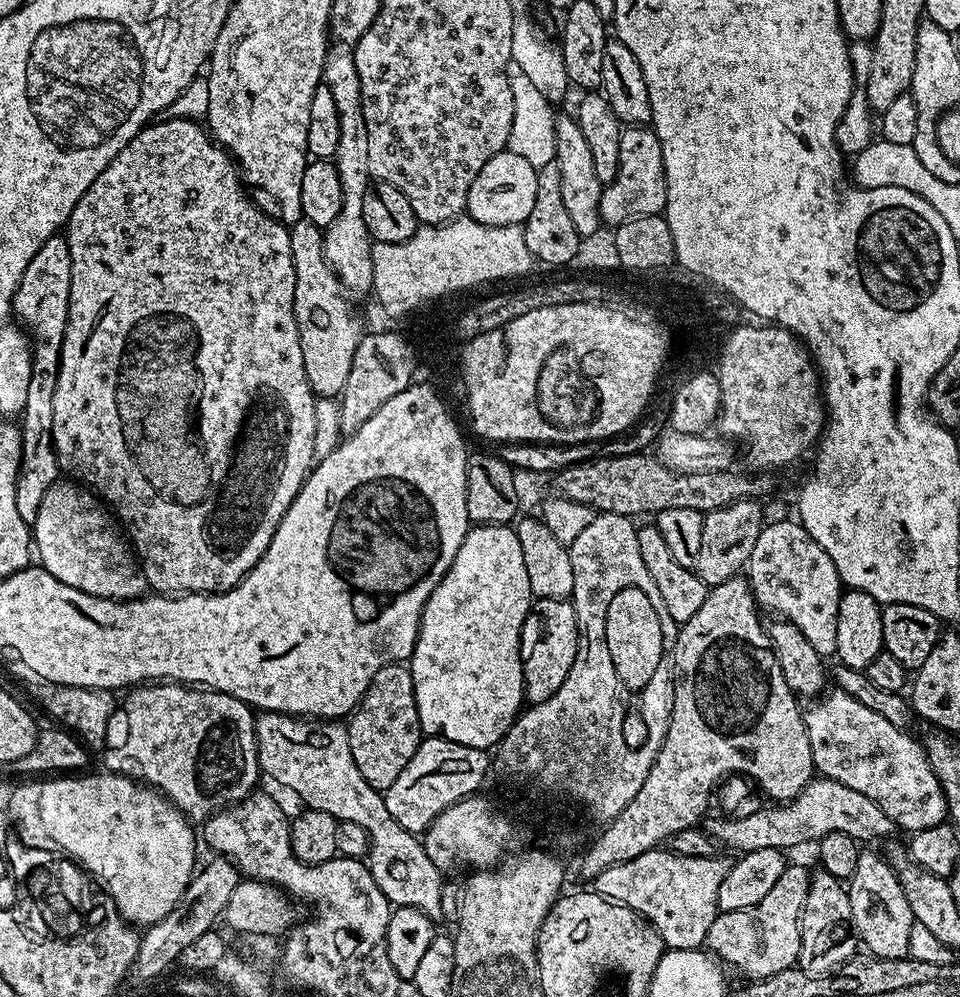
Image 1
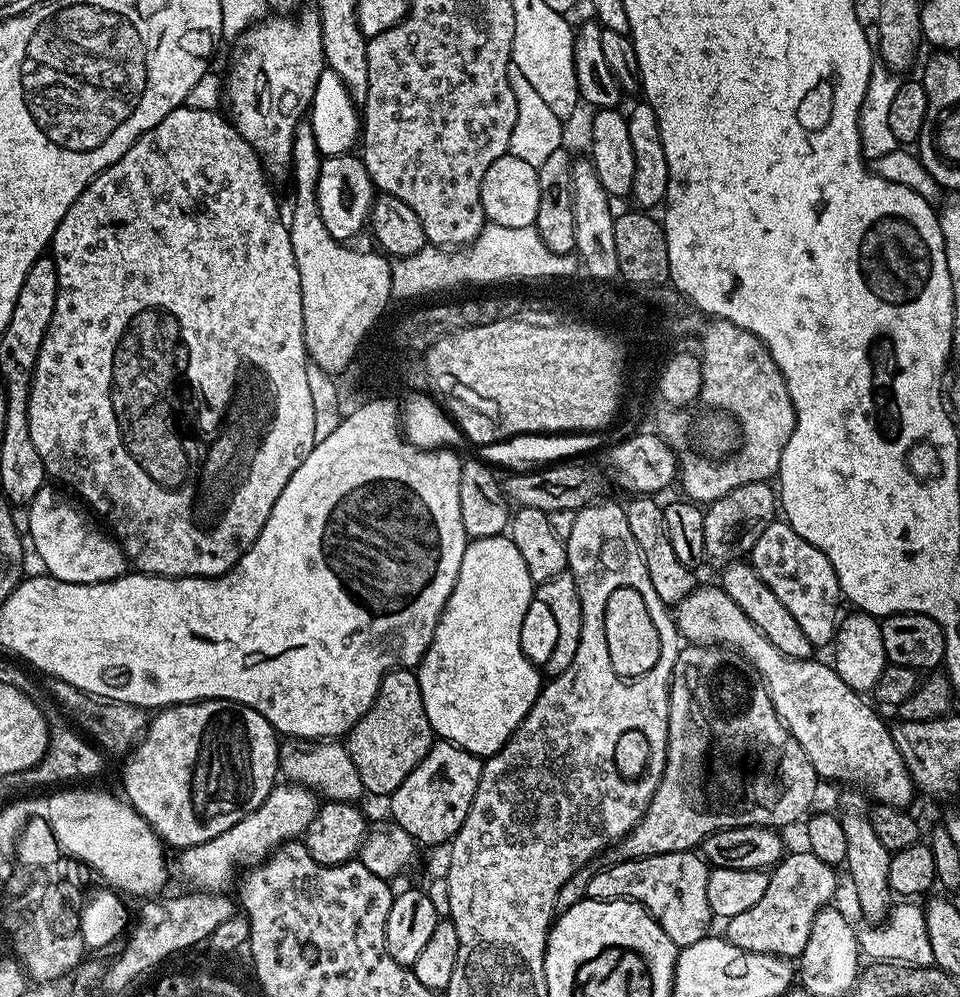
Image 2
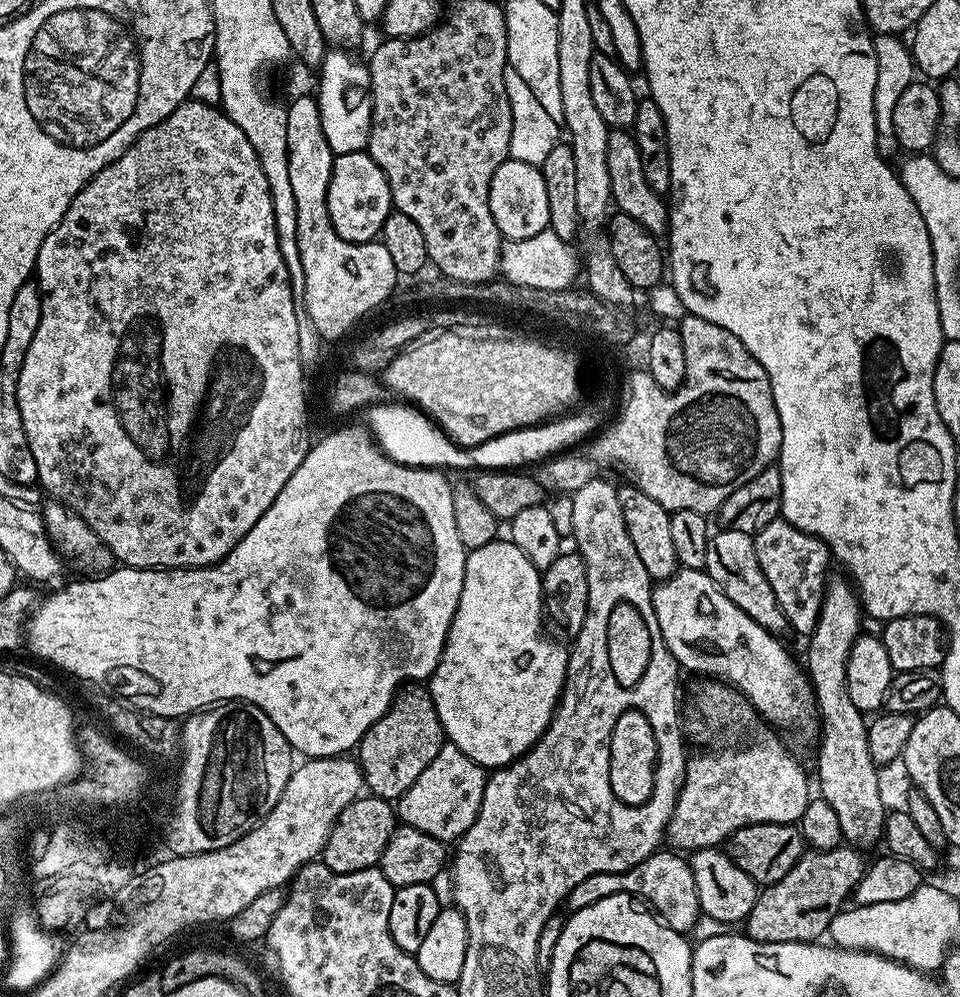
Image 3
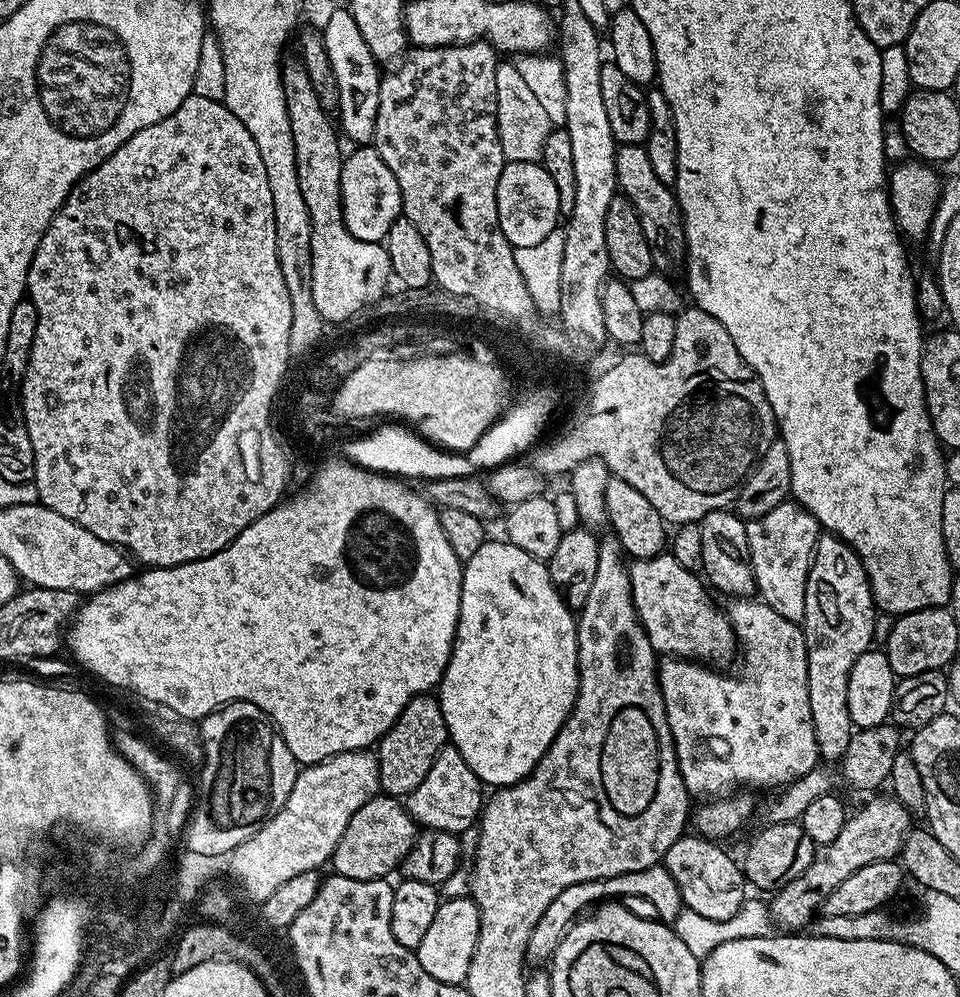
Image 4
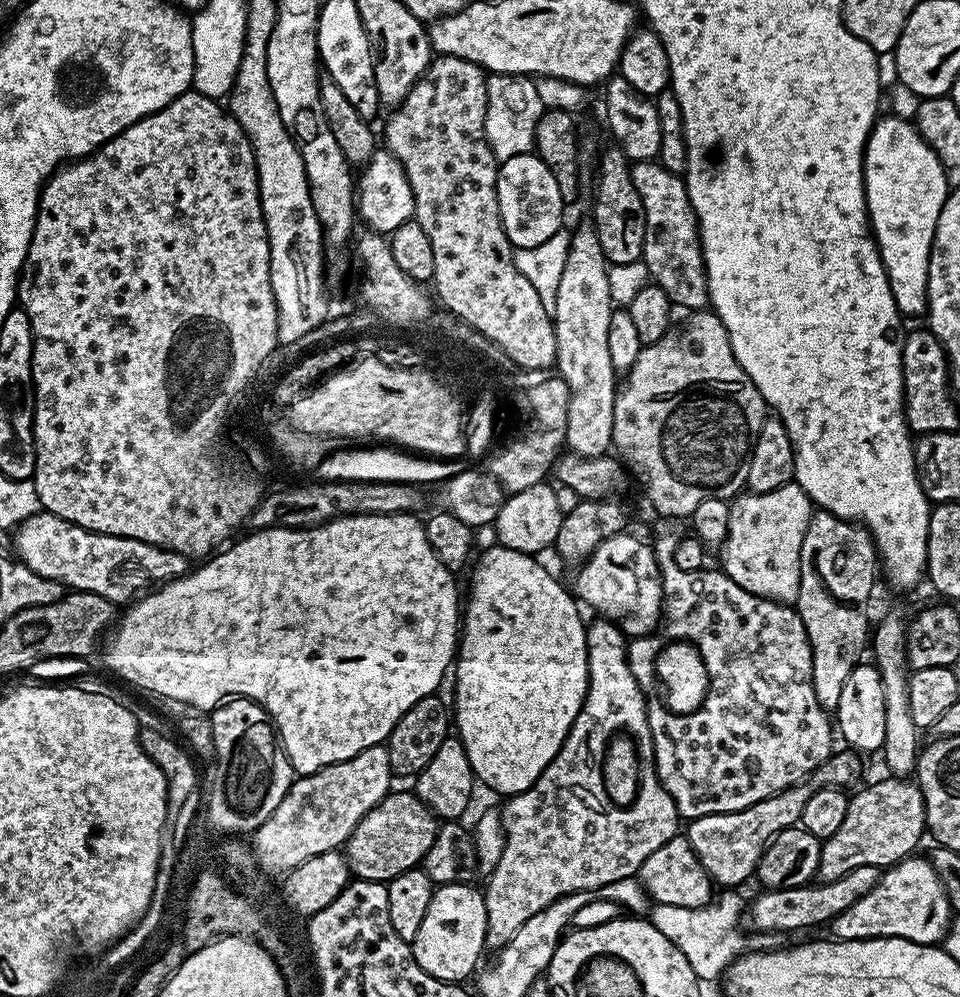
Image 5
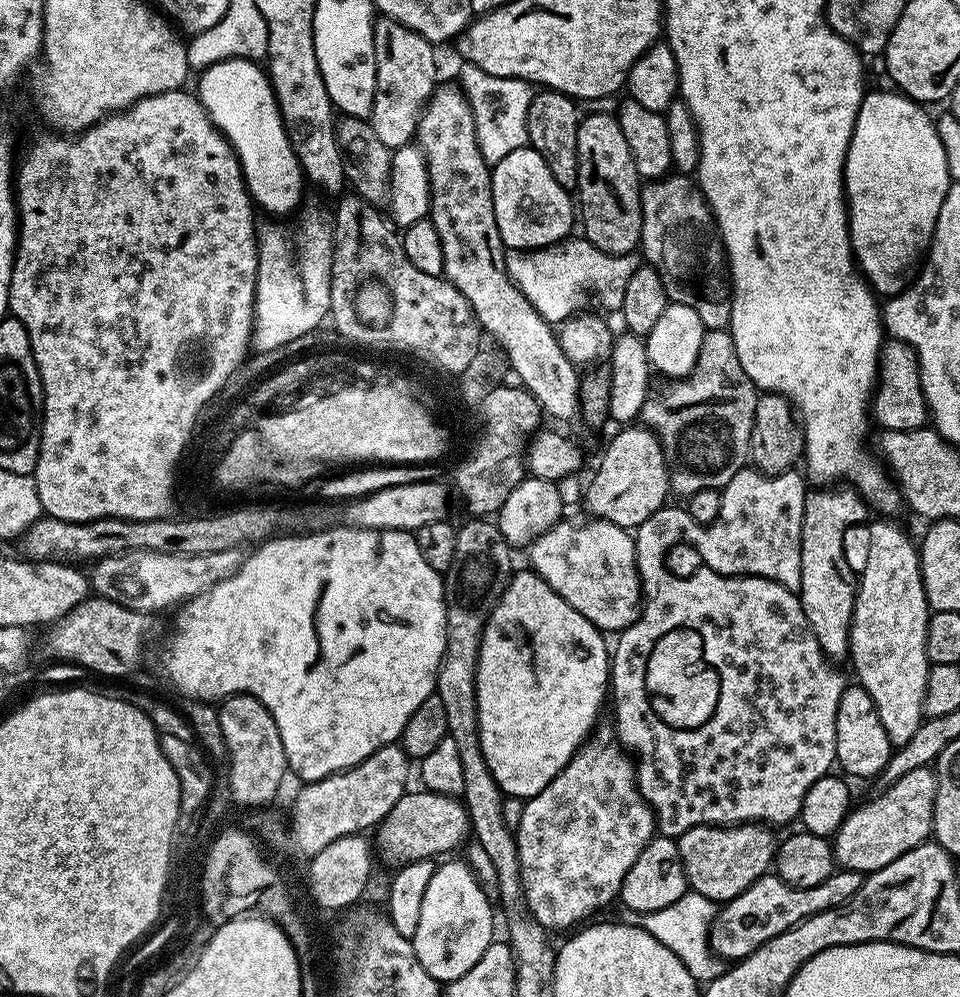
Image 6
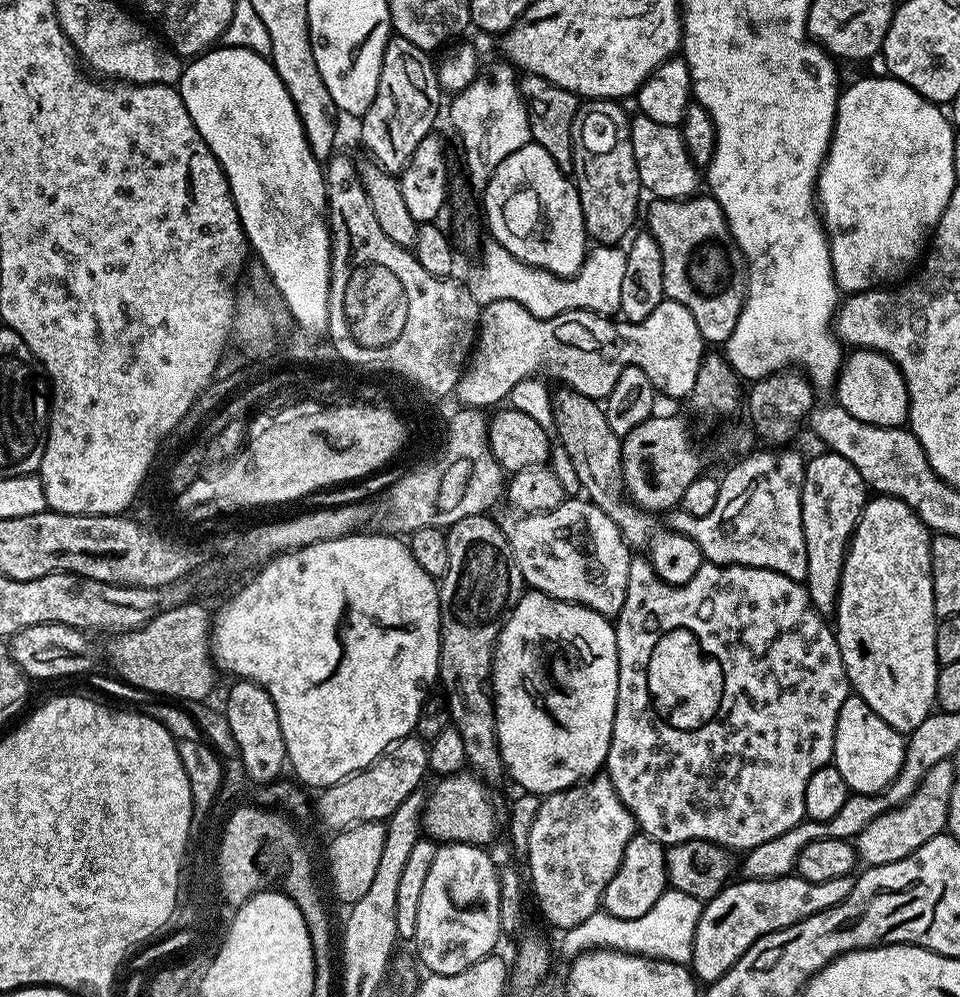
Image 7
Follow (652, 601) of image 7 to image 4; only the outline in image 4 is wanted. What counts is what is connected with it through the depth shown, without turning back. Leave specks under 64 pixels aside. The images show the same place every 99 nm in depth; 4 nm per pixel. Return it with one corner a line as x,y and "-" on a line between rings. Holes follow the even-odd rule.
732,598
727,601
726,615
736,631
737,641
742,645
742,656
744,652
744,676
727,676
727,671
717,670
712,666
687,658
664,658
658,664
658,679
660,682
660,693
666,710
666,718
672,735
672,745
676,751
676,765
682,774
682,782
688,787
693,797
720,798
725,794
735,793
740,789
755,790
754,788
772,788
793,784
802,774
810,774
821,763
822,757
818,750
818,738
814,738
814,718
810,714
810,690
808,689
808,663
806,662
806,642
804,641
804,630
800,624
790,622
778,614
769,604
765,604
759,598
-
692,676
700,676
696,684
688,684

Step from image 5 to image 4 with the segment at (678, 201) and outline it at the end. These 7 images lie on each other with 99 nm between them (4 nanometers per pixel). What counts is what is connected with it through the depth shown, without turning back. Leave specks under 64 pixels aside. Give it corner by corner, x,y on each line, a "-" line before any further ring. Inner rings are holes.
622,144
616,150
616,187
638,212
638,222
642,222
642,234
650,246
653,265
661,273
671,273
675,264
683,265
686,260
684,250
684,219
675,191
664,184
650,167
643,144

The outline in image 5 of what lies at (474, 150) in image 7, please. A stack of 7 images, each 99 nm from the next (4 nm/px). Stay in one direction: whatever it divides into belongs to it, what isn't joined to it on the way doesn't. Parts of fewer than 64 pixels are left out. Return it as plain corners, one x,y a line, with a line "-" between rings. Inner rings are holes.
488,76
486,86
486,138
497,161
503,162
515,156
527,156
536,142
538,118
545,107
539,100
537,81
526,76

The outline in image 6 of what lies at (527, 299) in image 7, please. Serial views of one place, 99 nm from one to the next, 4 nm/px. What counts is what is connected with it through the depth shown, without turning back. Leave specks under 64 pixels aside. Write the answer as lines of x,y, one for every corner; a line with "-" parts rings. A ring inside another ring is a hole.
565,238
559,244
549,248
525,250
513,248
505,251
504,261
510,278
526,294
526,298
547,324
560,326
579,309
579,304
588,296
588,288
596,295
596,300
613,314
619,313
626,298
626,286
630,278
642,267
642,256
639,251
621,256
611,256
598,250
590,241
583,238

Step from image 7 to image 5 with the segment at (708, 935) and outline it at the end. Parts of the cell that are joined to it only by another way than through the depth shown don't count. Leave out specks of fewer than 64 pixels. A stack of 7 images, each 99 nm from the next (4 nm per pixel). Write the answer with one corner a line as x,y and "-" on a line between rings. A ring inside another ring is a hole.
858,866
858,870
850,870
842,878
834,882
809,882
800,888
774,888
761,891
756,901
749,903
746,908
746,920
753,925
757,932
790,931
798,927
816,930
819,924
827,925
842,910
850,910
854,902
858,902
864,894
870,894
880,881
881,869
874,866

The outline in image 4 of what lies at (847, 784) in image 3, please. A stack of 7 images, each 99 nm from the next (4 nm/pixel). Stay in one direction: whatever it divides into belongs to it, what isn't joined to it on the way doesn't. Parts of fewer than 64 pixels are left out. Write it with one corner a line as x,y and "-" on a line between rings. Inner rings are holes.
822,534
812,556
812,569
806,582
806,614
802,621
808,663
808,689
810,690
810,714
814,718
814,738
818,738
818,750
825,761
839,761
850,742
854,725
850,718
850,706
846,706
846,686
850,682
850,666
858,662
863,652
873,647
872,635
876,632
878,609
872,599
868,575
858,554
845,540
831,534

